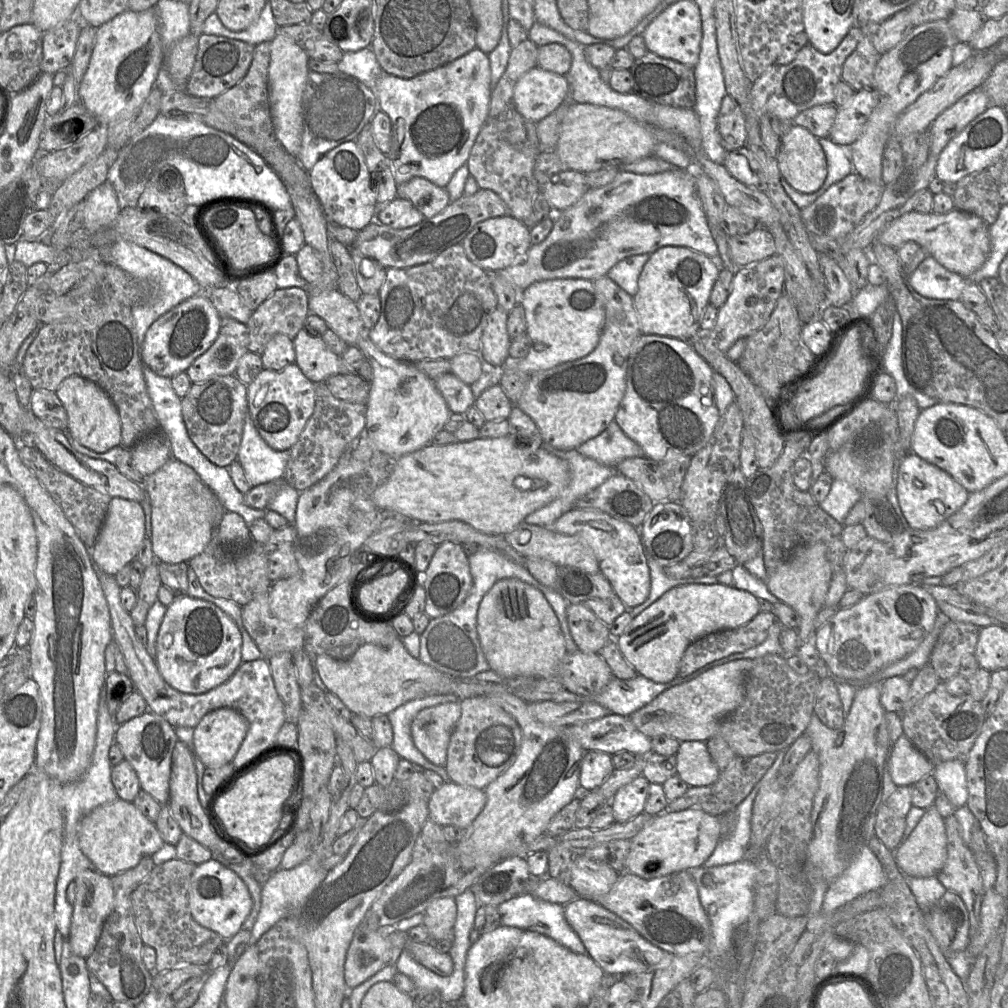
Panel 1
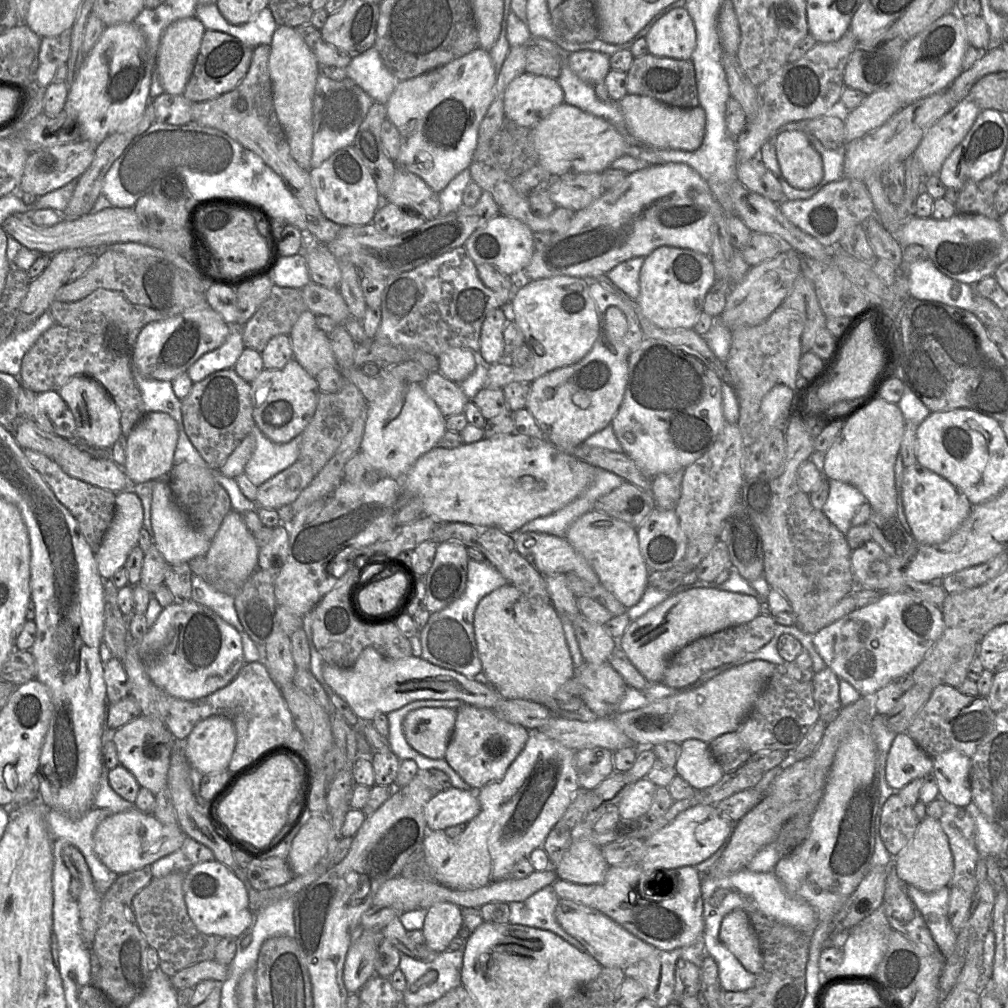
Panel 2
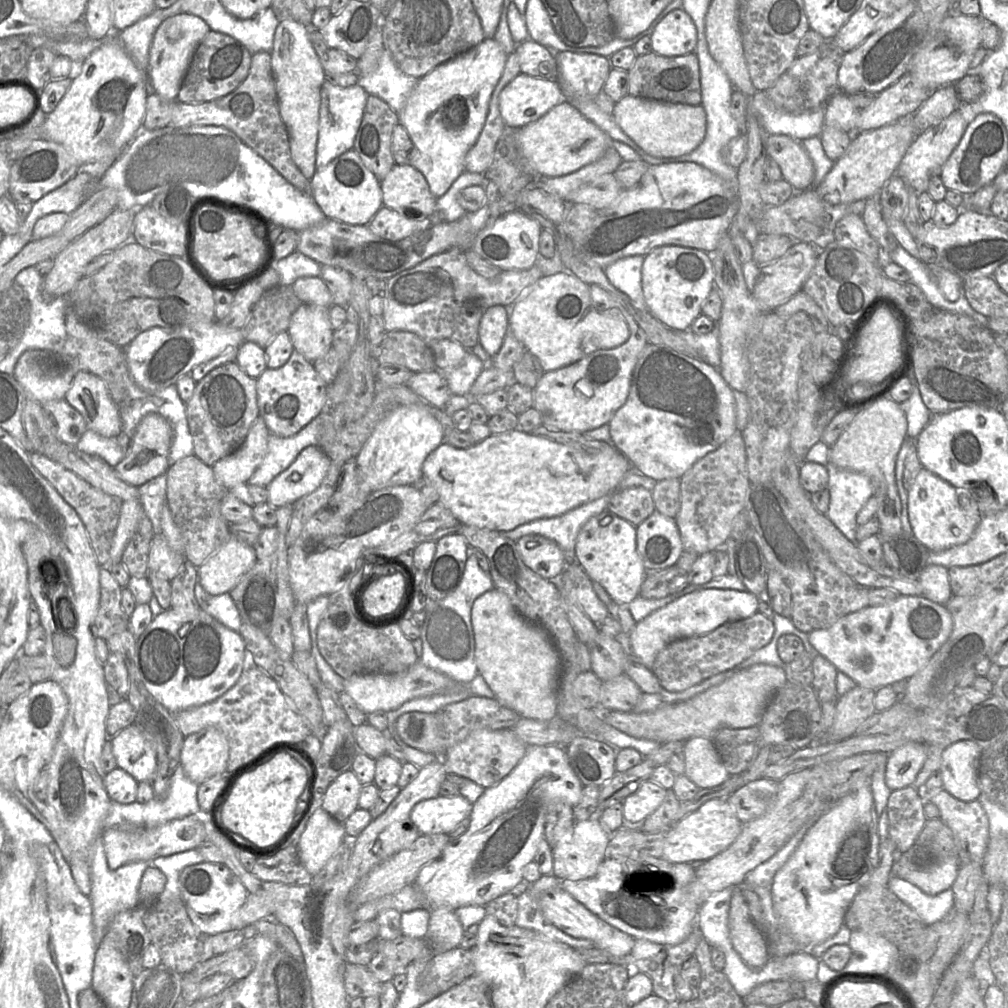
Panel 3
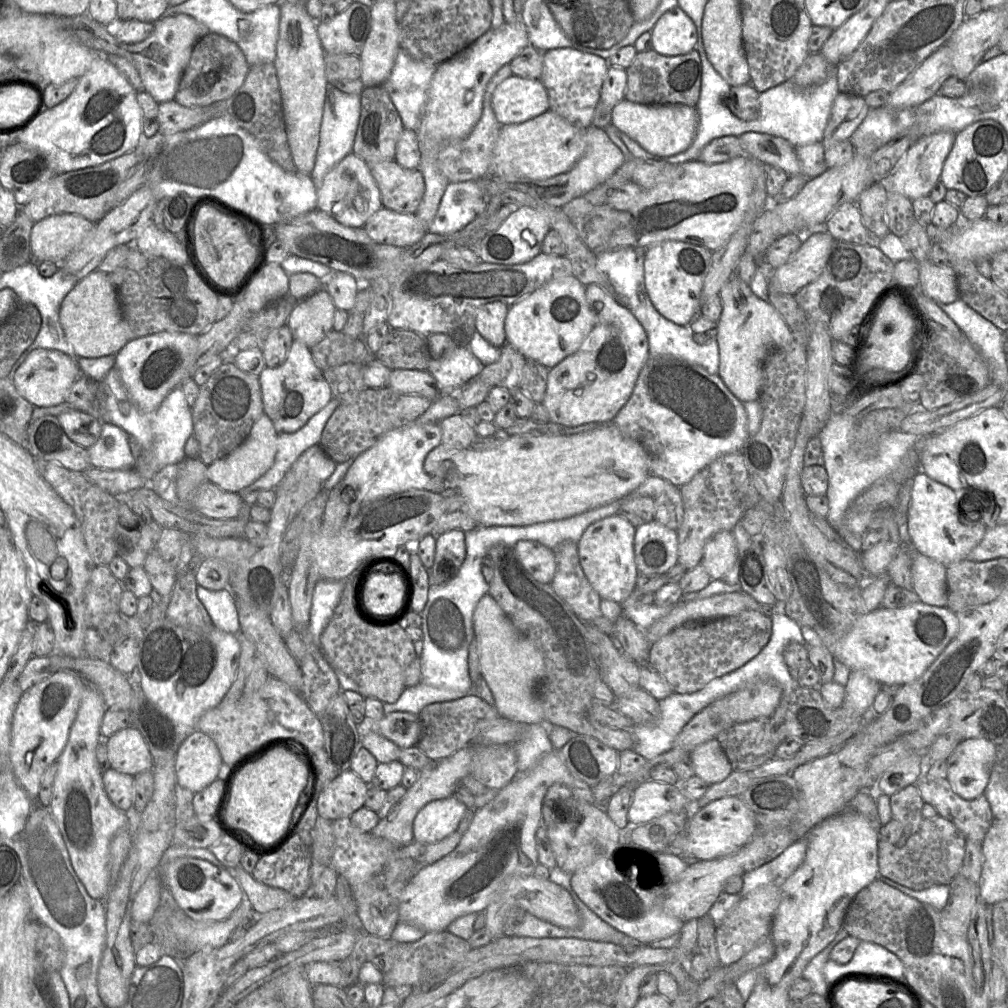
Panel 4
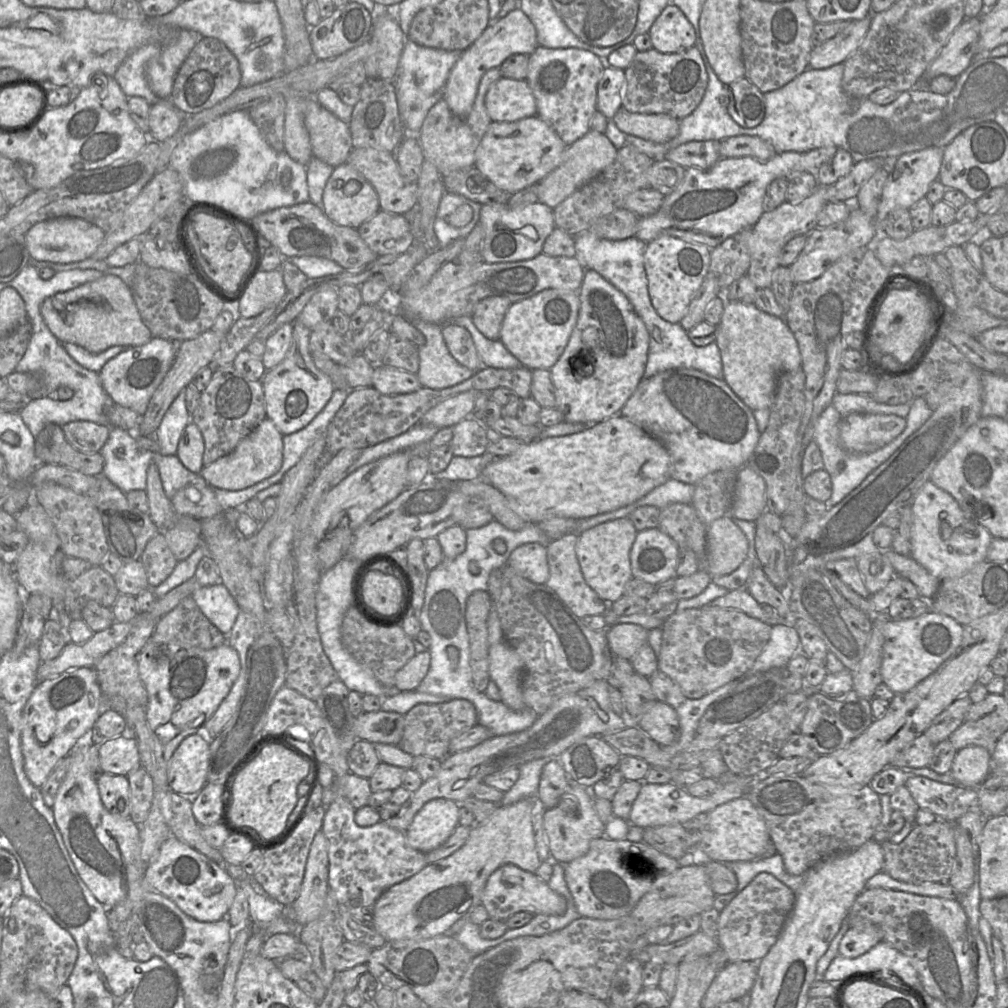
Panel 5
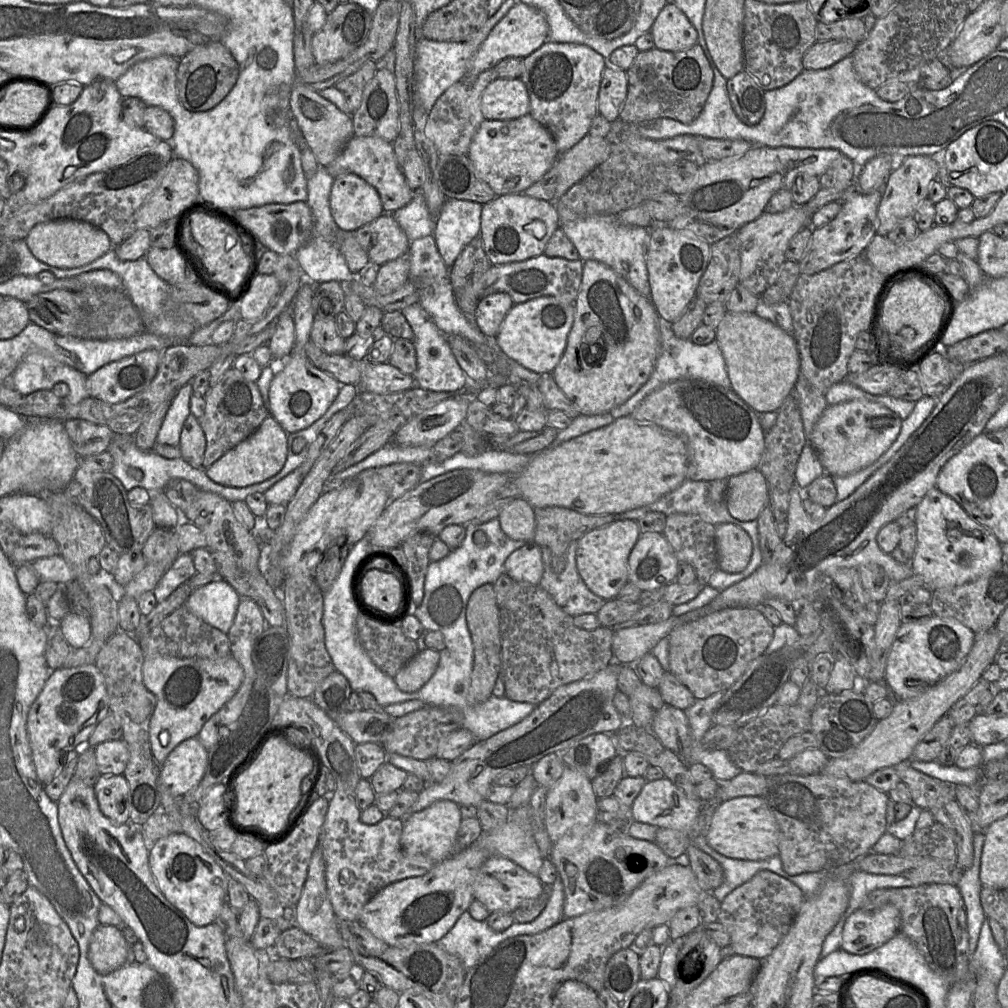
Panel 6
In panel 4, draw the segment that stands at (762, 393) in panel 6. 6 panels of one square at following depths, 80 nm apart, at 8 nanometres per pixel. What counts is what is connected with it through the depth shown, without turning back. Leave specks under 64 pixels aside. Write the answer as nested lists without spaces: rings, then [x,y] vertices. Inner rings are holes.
[[[732,275],[719,291],[722,312],[716,322],[719,350],[718,375],[742,403],[756,401],[763,385],[763,363],[768,353],[792,340],[792,331],[778,311],[758,298],[744,281]]]

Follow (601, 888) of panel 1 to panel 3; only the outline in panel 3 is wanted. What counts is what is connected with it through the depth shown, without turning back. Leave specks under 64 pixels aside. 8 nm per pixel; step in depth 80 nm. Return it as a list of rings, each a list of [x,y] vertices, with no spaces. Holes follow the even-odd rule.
[[[599,817],[576,821],[568,836],[553,846],[553,875],[563,880],[584,880],[596,875],[606,858],[611,833],[600,823]]]

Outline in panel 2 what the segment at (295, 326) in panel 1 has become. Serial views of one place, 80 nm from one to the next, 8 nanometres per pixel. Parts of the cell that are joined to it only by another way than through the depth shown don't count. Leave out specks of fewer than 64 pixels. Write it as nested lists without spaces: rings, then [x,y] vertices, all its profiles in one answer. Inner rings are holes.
[[[274,284],[268,297],[242,327],[245,347],[262,353],[273,337],[289,335],[299,316],[307,309],[300,289]]]

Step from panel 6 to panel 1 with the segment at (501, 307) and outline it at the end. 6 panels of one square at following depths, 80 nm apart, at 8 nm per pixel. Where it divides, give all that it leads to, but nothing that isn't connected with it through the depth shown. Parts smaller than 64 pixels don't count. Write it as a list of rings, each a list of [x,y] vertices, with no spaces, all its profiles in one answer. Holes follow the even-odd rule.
[[[495,309],[489,316],[482,333],[481,354],[485,361],[495,367],[504,367],[509,360],[511,340],[507,332],[508,314]]]

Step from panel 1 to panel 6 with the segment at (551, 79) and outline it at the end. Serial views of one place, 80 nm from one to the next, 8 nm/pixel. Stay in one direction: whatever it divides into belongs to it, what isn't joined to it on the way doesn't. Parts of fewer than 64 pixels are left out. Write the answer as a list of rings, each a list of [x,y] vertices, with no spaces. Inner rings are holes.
[[[498,78],[485,89],[481,111],[486,120],[513,120],[530,115],[530,98],[521,79]]]

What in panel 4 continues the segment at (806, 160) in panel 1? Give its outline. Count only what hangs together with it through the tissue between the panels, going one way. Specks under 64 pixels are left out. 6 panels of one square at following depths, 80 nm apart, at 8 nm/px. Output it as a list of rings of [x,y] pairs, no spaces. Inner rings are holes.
[[[757,132],[738,136],[742,155],[762,164],[771,164],[783,170],[789,177],[801,173],[796,150],[787,140]]]

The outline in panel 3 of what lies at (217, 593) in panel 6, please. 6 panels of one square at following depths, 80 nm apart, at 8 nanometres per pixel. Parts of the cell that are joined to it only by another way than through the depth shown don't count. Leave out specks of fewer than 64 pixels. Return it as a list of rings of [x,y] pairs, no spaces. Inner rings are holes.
[[[198,567],[194,593],[203,611],[233,631],[240,631],[242,619],[230,592],[217,595],[208,593],[198,581]]]

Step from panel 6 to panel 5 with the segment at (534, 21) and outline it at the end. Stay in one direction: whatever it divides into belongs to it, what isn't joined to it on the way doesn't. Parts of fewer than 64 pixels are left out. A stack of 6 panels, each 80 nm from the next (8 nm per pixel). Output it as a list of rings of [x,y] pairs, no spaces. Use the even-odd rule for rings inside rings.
[[[521,8],[511,11],[506,17],[490,24],[482,35],[462,52],[449,74],[443,99],[452,113],[460,117],[465,117],[470,113],[480,80],[488,70],[499,68],[512,55],[531,55],[538,46],[536,28]]]

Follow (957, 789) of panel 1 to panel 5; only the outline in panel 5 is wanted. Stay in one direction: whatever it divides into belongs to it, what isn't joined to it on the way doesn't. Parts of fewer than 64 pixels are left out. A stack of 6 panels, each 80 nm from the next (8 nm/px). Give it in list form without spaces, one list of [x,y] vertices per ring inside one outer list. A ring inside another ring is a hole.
[[[977,745],[966,746],[956,753],[951,774],[964,787],[977,787],[990,773],[990,752]]]

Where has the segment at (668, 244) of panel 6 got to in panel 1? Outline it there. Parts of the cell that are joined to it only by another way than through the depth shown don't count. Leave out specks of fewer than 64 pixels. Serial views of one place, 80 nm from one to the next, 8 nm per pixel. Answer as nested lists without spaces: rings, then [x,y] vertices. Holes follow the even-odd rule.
[[[665,246],[650,254],[638,278],[634,308],[642,335],[686,340],[696,335],[720,272],[713,260],[685,247]]]

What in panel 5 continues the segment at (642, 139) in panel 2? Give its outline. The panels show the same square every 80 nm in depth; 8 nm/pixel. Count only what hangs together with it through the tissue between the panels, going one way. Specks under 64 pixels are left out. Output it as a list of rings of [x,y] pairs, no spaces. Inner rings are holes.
[[[621,107],[612,120],[623,133],[656,143],[671,140],[679,131],[679,120],[667,114],[631,113]]]

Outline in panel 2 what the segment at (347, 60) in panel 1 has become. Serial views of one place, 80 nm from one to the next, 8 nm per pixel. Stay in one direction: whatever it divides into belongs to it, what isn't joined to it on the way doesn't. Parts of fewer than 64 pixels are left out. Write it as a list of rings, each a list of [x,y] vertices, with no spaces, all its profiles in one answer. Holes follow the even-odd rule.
[[[374,47],[353,57],[345,70],[348,78],[359,85],[374,101],[385,105],[399,83]]]

